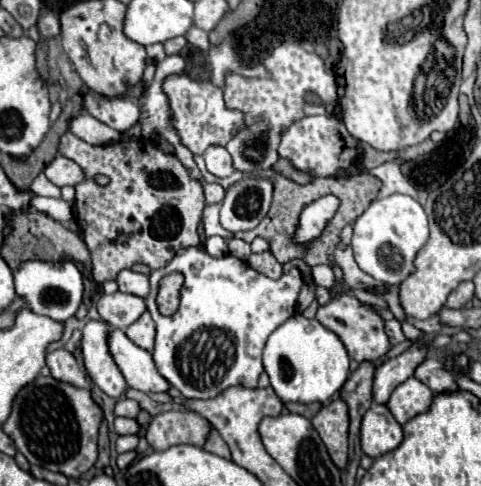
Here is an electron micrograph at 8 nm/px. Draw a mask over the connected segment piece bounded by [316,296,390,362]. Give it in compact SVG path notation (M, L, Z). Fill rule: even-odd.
M340 296L340 298L332 300L330 304L320 306L318 314L316 314L316 320L320 320L326 328L330 328L332 332L336 332L340 336L340 340L344 342L348 354L354 360L358 360L358 362L362 362L362 360L378 360L378 358L386 356L388 350L390 350L388 336L382 330L384 320L376 312L372 312L370 308L362 306L362 302L358 302L356 298Z

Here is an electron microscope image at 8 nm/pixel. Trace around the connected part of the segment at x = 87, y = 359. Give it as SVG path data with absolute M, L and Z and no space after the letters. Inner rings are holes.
M90 320L82 330L82 358L96 388L112 398L120 398L128 386L108 350L108 334L110 326L104 320Z

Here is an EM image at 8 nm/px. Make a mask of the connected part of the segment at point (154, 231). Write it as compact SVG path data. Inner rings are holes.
M66 132L60 138L58 154L84 170L84 180L74 186L74 208L84 244L90 250L92 278L98 284L114 280L120 270L132 268L136 262L152 270L162 268L178 250L200 244L198 226L206 206L202 184L188 176L174 154L162 152L152 140L92 146ZM98 174L108 176L110 182L106 186L96 184Z

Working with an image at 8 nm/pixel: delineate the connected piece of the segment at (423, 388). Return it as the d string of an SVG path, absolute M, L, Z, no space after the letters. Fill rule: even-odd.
M412 376L392 392L386 406L400 424L406 424L416 414L426 412L430 402L432 402L432 390Z

